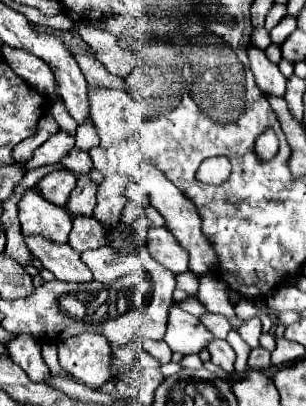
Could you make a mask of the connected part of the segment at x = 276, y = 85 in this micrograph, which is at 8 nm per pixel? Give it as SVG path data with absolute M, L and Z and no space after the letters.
M249 47L249 61L251 61L251 71L255 75L255 83L261 89L263 95L273 95L273 97L283 97L285 95L285 77L281 75L279 67L271 63L263 51Z

